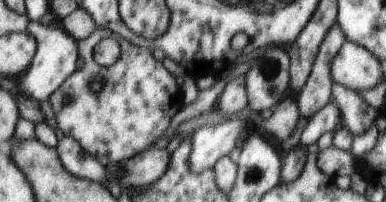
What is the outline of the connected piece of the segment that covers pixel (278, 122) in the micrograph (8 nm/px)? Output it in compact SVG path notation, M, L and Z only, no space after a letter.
M290 96L281 98L281 101L272 108L270 118L262 120L261 125L268 132L278 138L281 143L291 136L300 122L297 102Z

